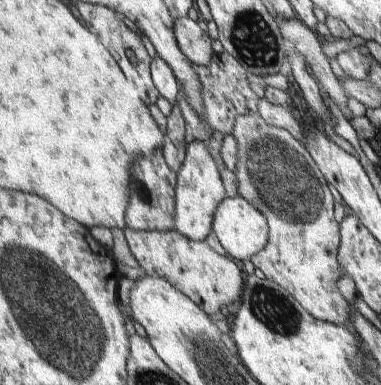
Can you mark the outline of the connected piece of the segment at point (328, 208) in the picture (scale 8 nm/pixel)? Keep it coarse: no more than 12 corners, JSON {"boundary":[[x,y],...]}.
{"boundary":[[239,115],[238,192],[265,216],[250,261],[362,340],[337,286],[329,182],[291,132]]}

